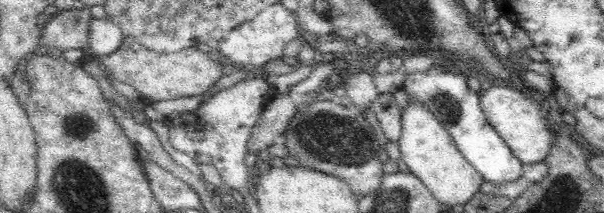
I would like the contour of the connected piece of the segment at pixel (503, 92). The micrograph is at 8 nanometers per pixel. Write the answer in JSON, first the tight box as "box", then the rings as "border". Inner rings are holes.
{"box":[478,85,555,164],"border":[[[484,85],[478,95],[485,121],[493,126],[499,137],[510,147],[521,164],[544,162],[549,155],[555,130],[547,120],[548,108],[535,94],[528,95],[514,87]]]}

